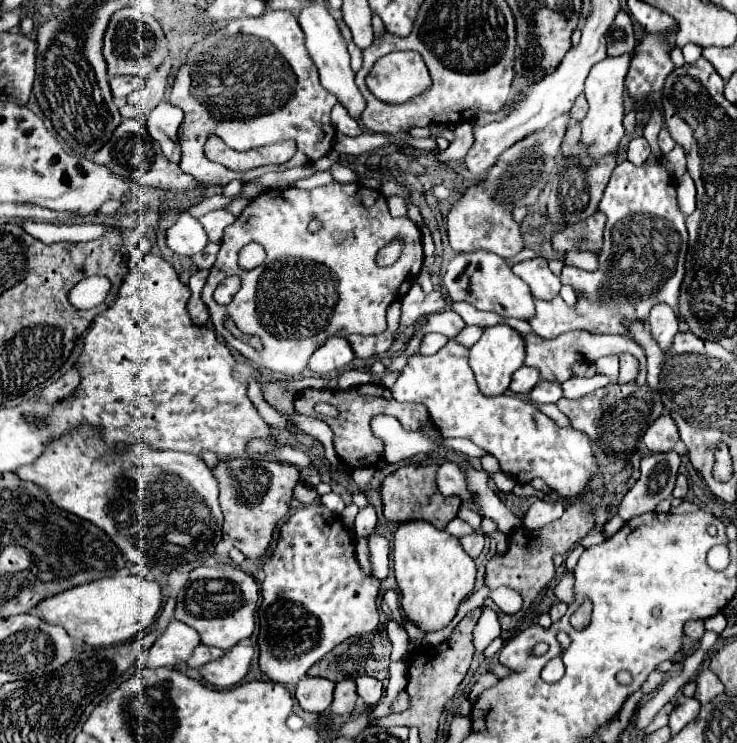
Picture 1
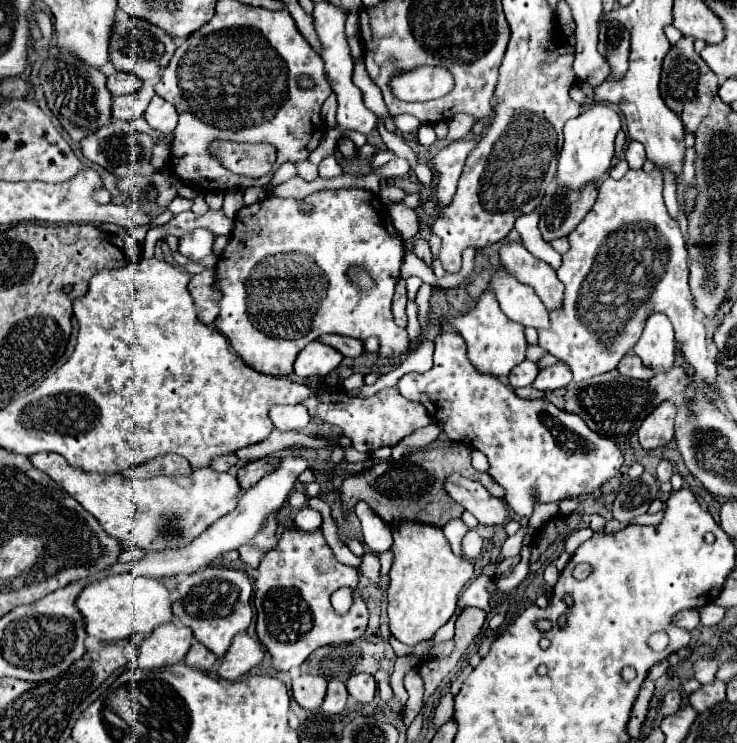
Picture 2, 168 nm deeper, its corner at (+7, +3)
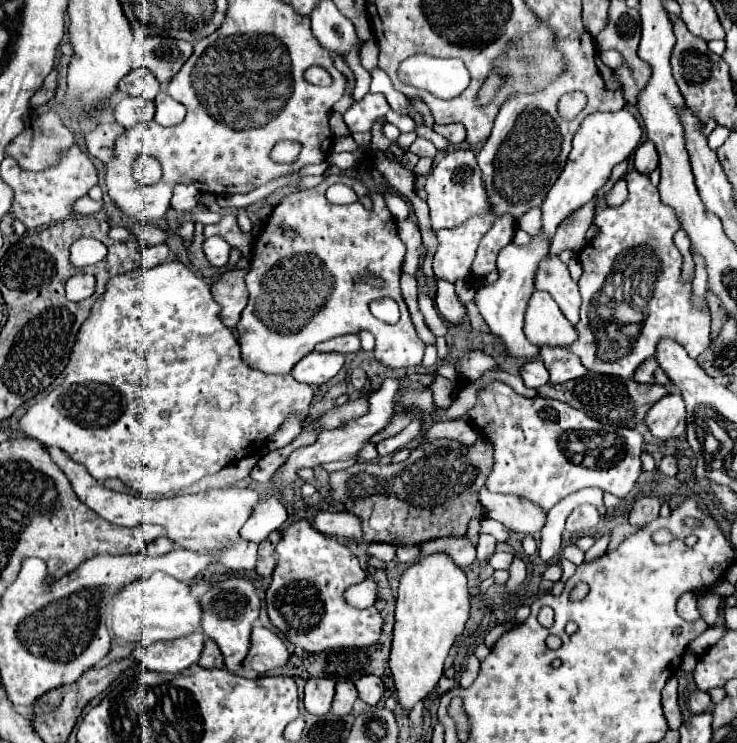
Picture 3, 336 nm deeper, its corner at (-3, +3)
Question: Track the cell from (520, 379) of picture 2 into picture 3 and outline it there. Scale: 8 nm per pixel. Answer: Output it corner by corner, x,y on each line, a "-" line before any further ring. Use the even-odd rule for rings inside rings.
540,358
526,362
520,368
520,376
528,388
536,388
536,390
548,382
548,370

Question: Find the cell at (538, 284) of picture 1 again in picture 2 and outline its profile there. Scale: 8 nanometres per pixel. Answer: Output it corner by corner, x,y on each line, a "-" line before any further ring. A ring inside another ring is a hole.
508,242
500,248
500,262
512,276
518,278
518,282
532,286
548,310
560,306
564,284
556,278
552,266
534,258
522,244
516,242

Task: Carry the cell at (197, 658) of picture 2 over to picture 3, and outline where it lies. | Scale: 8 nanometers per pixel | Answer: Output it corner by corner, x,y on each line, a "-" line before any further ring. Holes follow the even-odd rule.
214,640
204,642
204,650
202,650
202,656
198,660
198,666
202,666
202,668
224,668
224,656
222,656
222,652

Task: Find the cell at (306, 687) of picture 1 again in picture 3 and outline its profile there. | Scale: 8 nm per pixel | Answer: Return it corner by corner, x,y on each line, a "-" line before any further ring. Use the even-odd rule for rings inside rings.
310,678
304,686
304,706
310,714
322,716
330,710
334,698
334,682
330,678

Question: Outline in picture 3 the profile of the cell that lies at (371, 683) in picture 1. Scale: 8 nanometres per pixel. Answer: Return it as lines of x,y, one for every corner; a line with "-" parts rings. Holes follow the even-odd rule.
362,676
360,680
356,680
356,688
358,698
370,706
376,706
384,694
384,682
378,676

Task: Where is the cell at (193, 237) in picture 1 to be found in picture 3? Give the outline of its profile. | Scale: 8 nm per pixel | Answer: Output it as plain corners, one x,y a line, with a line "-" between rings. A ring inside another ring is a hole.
212,236
212,238
206,238
204,242
204,254
206,254
206,260
216,266
216,268
222,268
228,264
228,256
230,256
230,246
224,238
220,236

